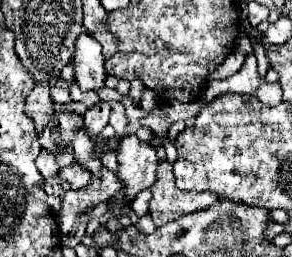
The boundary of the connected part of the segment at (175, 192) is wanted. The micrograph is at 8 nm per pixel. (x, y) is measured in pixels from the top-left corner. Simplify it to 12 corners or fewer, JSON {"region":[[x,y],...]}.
{"region":[[159,162],[149,212],[157,226],[207,208],[220,198],[211,191],[175,186],[173,166]]}

